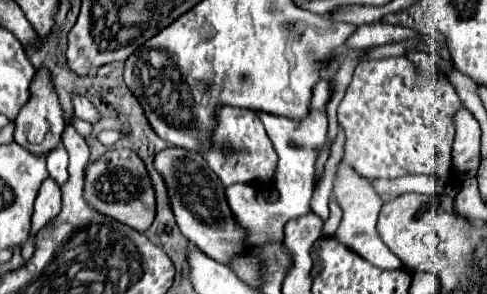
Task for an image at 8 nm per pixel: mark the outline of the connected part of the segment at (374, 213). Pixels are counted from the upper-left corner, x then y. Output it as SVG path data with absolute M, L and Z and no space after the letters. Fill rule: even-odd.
M340 165L336 181L334 181L333 194L343 211L343 216L334 238L349 249L352 249L356 255L364 257L374 267L382 267L382 269L390 269L390 271L404 269L404 263L384 245L384 241L380 239L380 235L376 231L376 219L378 219L378 211L382 207L382 199L374 191L374 187L368 185L366 179L362 179L350 167Z

